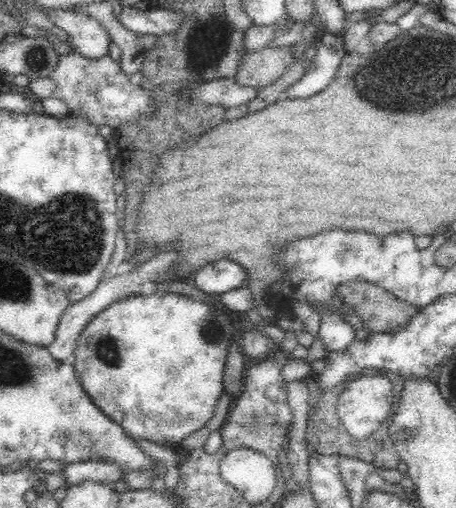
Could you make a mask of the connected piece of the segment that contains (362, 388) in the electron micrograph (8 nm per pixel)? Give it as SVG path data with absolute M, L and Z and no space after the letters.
M357 375L343 383L337 396L336 414L345 423L349 435L355 440L373 438L374 433L391 416L391 406L397 400L397 392L393 391L393 383L387 377Z

